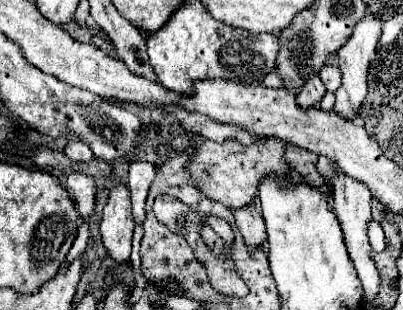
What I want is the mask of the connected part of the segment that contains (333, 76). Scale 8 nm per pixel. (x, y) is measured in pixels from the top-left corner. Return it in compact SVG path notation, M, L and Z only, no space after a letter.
M335 64L323 66L323 68L319 70L319 76L321 76L325 88L331 90L331 92L335 92L335 90L339 88L339 84L341 84L341 72L339 72L339 68L337 68Z

